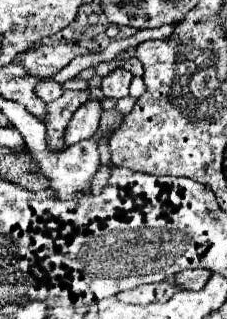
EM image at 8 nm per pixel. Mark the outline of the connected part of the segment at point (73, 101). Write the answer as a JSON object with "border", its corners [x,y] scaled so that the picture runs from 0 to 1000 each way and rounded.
{"border":[[[286,285],[260,310],[225,317],[198,342],[198,404],[207,404],[207,461],[225,473],[278,473],[295,455],[278,417],[322,367],[322,354],[392,310],[392,285]]]}

